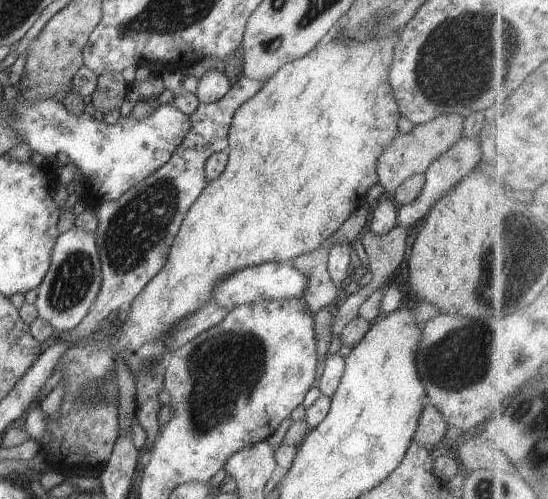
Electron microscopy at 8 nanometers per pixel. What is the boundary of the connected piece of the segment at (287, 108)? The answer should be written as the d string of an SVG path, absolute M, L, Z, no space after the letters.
M400 30L392 32L383 38L373 37L369 40L349 40L342 41L340 37L334 36L320 42L314 49L311 49L304 57L291 61L283 65L271 78L268 78L263 86L250 98L247 99L233 115L231 126L229 129L229 146L228 146L228 159L226 167L222 175L213 182L208 182L208 185L202 191L201 196L190 206L182 220L180 229L175 235L172 245L169 247L169 254L164 264L164 267L157 273L148 285L133 299L130 304L130 312L127 315L124 325L120 327L119 335L112 335L112 337L96 337L92 343L86 345L72 345L66 353L60 358L57 364L57 369L63 369L62 378L66 379L65 394L61 403L61 414L54 420L47 418L47 424L51 435L50 443L47 446L42 446L51 461L51 469L58 470L65 473L74 468L98 469L104 467L107 459L111 456L113 447L115 446L117 437L119 436L119 417L118 408L116 404L101 403L86 404L80 400L76 393L80 391L82 386L94 380L112 378L114 380L115 373L114 362L124 360L127 366L131 369L133 376L136 377L137 373L148 364L158 364L165 362L167 358L168 349L164 345L163 337L171 330L171 327L180 321L183 317L193 314L198 311L210 299L211 291L214 289L218 282L224 278L231 276L238 270L256 266L258 264L268 262L290 263L302 254L312 253L324 243L331 235L334 235L340 226L365 202L366 192L378 183L377 176L377 163L381 153L386 149L400 133L398 131L398 121L400 121L401 113L398 111L396 99L394 99L394 91L388 83L388 69L392 65L392 55L394 55L394 47L399 41Z

